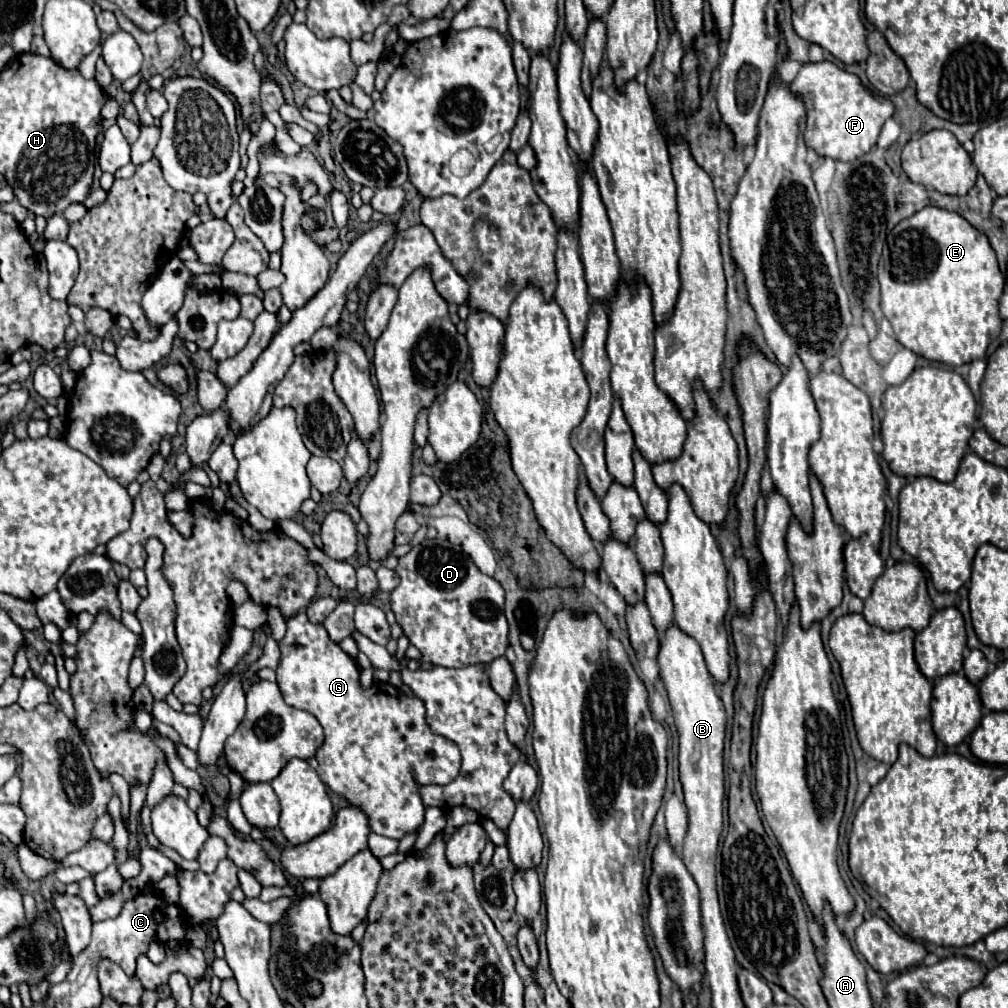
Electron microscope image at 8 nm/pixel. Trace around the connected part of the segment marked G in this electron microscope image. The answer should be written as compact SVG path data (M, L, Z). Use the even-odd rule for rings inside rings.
M304 611L286 619L286 635L280 641L280 665L276 669L278 687L284 701L296 709L312 713L324 727L326 741L316 753L318 777L336 795L344 797L352 807L358 807L370 821L370 829L378 835L402 839L404 833L416 831L424 823L424 805L420 797L422 785L444 785L460 773L460 751L458 747L434 735L426 723L426 707L418 697L400 693L390 683L374 683L372 687L360 685L360 669L356 661L334 643L326 629L318 623L310 623Z

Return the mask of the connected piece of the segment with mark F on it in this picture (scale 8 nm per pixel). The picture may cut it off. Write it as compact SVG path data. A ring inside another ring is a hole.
M830 61L802 65L796 79L790 83L790 91L800 97L806 107L806 145L820 157L836 161L856 161L866 155L876 145L884 121L894 113L889 98L874 95L856 75L846 73Z

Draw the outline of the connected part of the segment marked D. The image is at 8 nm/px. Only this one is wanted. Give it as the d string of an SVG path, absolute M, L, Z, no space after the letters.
M448 539L446 541L428 541L428 545L420 543L416 547L410 549L410 553L406 553L404 557L398 559L398 567L396 567L396 573L400 577L400 585L390 593L390 605L392 605L392 611L396 613L396 621L400 623L400 627L404 629L404 635L410 639L410 643L422 653L422 661L426 663L432 663L432 665L442 665L442 667L468 667L468 665L476 665L476 663L482 663L482 665L488 665L492 663L496 657L502 657L506 647L508 647L508 621L504 617L504 589L500 587L500 583L490 577L490 575L484 575L476 565L474 561L460 549L456 549Z

